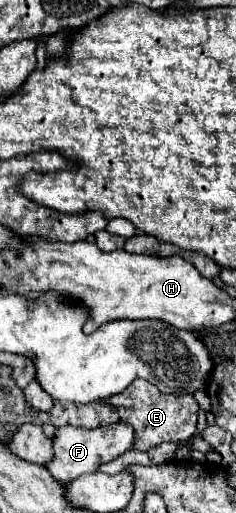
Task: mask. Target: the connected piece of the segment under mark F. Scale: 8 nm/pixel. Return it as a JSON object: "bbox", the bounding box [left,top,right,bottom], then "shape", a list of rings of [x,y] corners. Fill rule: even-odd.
{"bbox":[44,423,134,485],"shape":[[[114,423],[112,427],[98,427],[98,429],[80,429],[80,427],[60,427],[56,429],[56,435],[52,437],[52,447],[54,447],[54,457],[48,461],[44,467],[52,473],[52,477],[68,485],[76,477],[84,473],[96,473],[102,463],[108,463],[116,457],[120,457],[124,451],[132,447],[134,441],[134,431],[126,423]]]}

